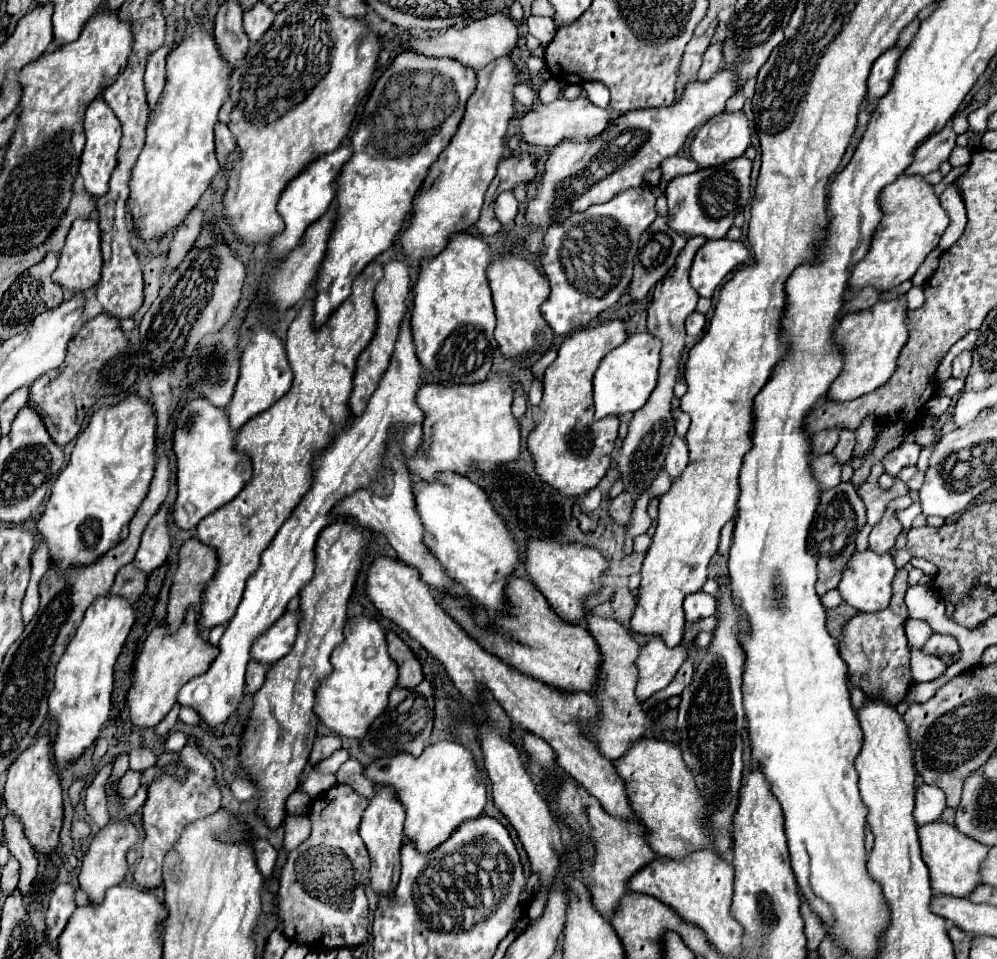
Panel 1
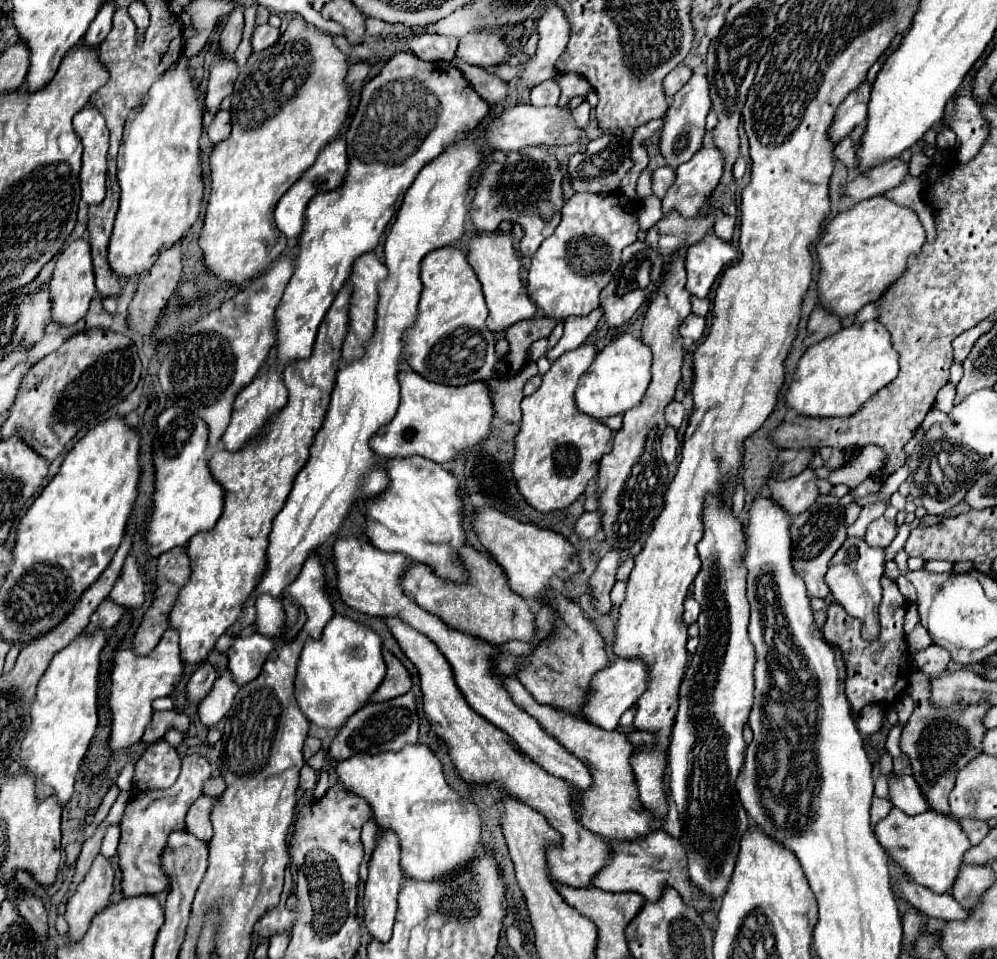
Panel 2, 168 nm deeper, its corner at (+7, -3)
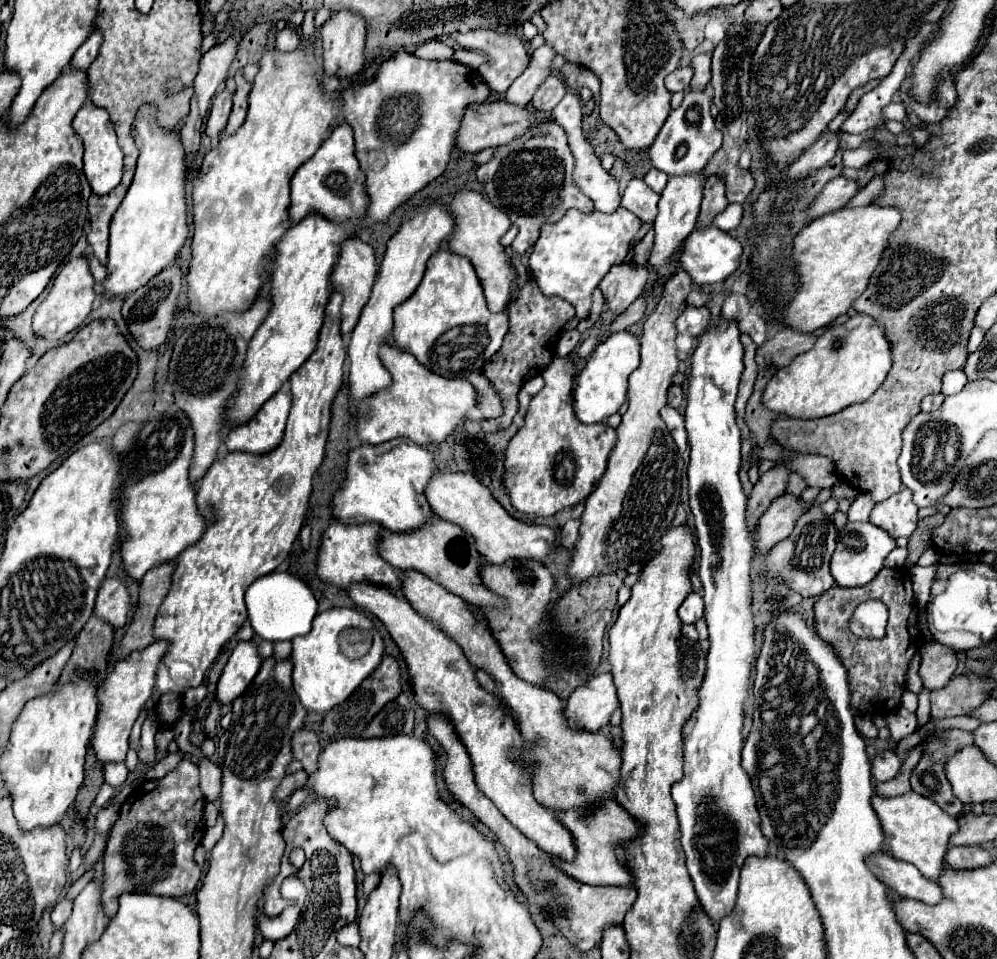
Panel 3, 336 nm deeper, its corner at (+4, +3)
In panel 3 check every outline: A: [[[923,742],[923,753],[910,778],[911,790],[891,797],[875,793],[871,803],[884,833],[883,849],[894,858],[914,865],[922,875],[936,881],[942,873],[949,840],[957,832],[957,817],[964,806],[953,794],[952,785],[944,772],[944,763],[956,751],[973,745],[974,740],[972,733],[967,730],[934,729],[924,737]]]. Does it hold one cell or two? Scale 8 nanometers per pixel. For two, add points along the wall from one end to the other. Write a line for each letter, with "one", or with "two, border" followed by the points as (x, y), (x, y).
A: two, border (911, 790), (928, 797), (948, 814), (956, 817)

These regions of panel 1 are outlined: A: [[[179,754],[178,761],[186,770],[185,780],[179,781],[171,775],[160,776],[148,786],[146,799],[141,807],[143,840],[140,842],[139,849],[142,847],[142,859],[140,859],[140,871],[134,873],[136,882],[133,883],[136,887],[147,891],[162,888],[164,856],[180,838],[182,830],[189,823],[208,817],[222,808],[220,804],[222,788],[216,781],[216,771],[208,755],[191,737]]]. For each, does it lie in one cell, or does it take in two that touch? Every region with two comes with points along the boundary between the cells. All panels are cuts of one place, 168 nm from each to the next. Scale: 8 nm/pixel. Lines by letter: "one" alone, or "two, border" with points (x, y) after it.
A: one

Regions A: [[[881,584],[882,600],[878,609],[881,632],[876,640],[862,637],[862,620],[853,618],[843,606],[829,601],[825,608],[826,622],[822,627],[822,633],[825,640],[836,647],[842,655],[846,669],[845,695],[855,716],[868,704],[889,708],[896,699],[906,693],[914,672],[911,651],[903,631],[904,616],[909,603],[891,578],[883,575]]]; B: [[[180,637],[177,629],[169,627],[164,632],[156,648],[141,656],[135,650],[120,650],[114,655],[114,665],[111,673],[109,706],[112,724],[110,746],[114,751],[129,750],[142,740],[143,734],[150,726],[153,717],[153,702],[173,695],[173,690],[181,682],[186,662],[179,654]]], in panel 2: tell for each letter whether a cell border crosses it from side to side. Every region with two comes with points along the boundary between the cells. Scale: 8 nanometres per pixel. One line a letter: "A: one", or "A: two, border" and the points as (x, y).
A: one
B: one

